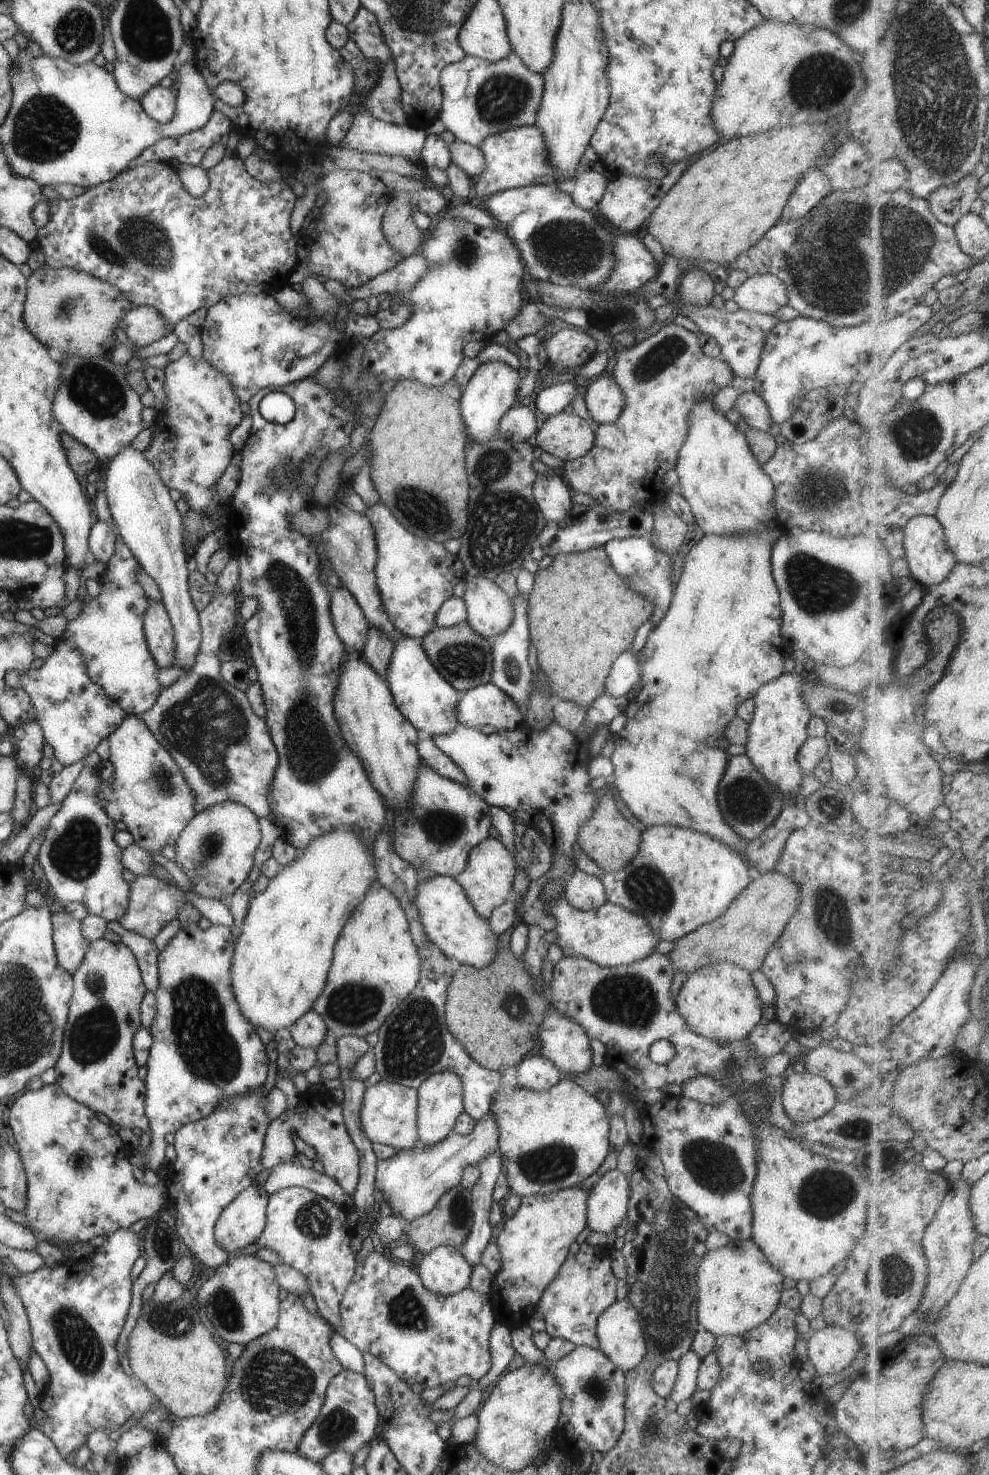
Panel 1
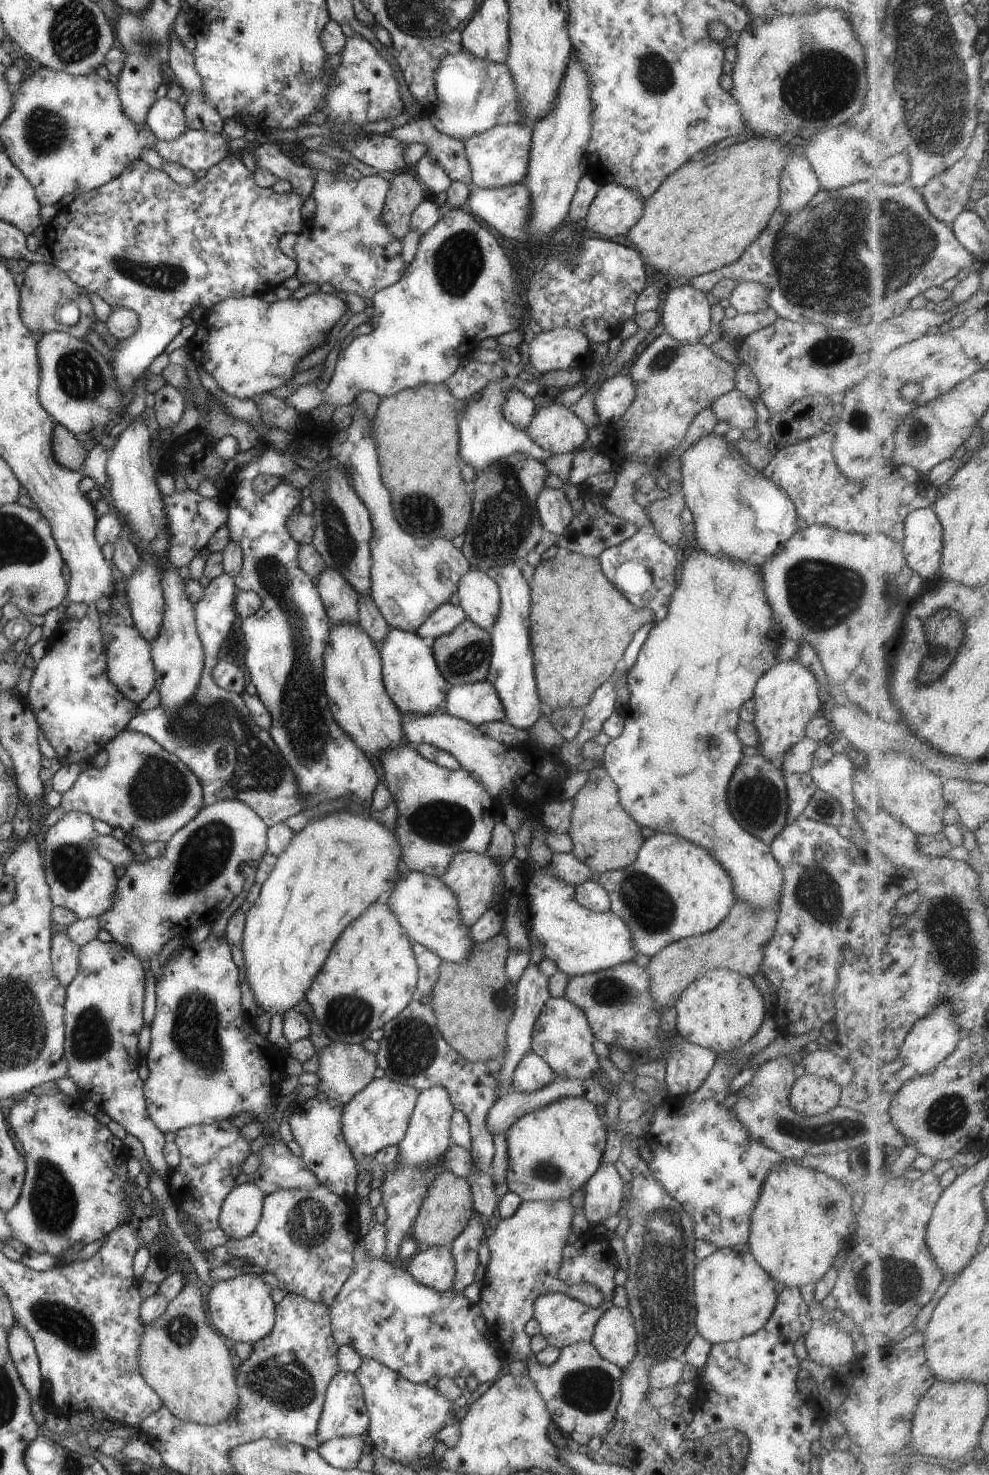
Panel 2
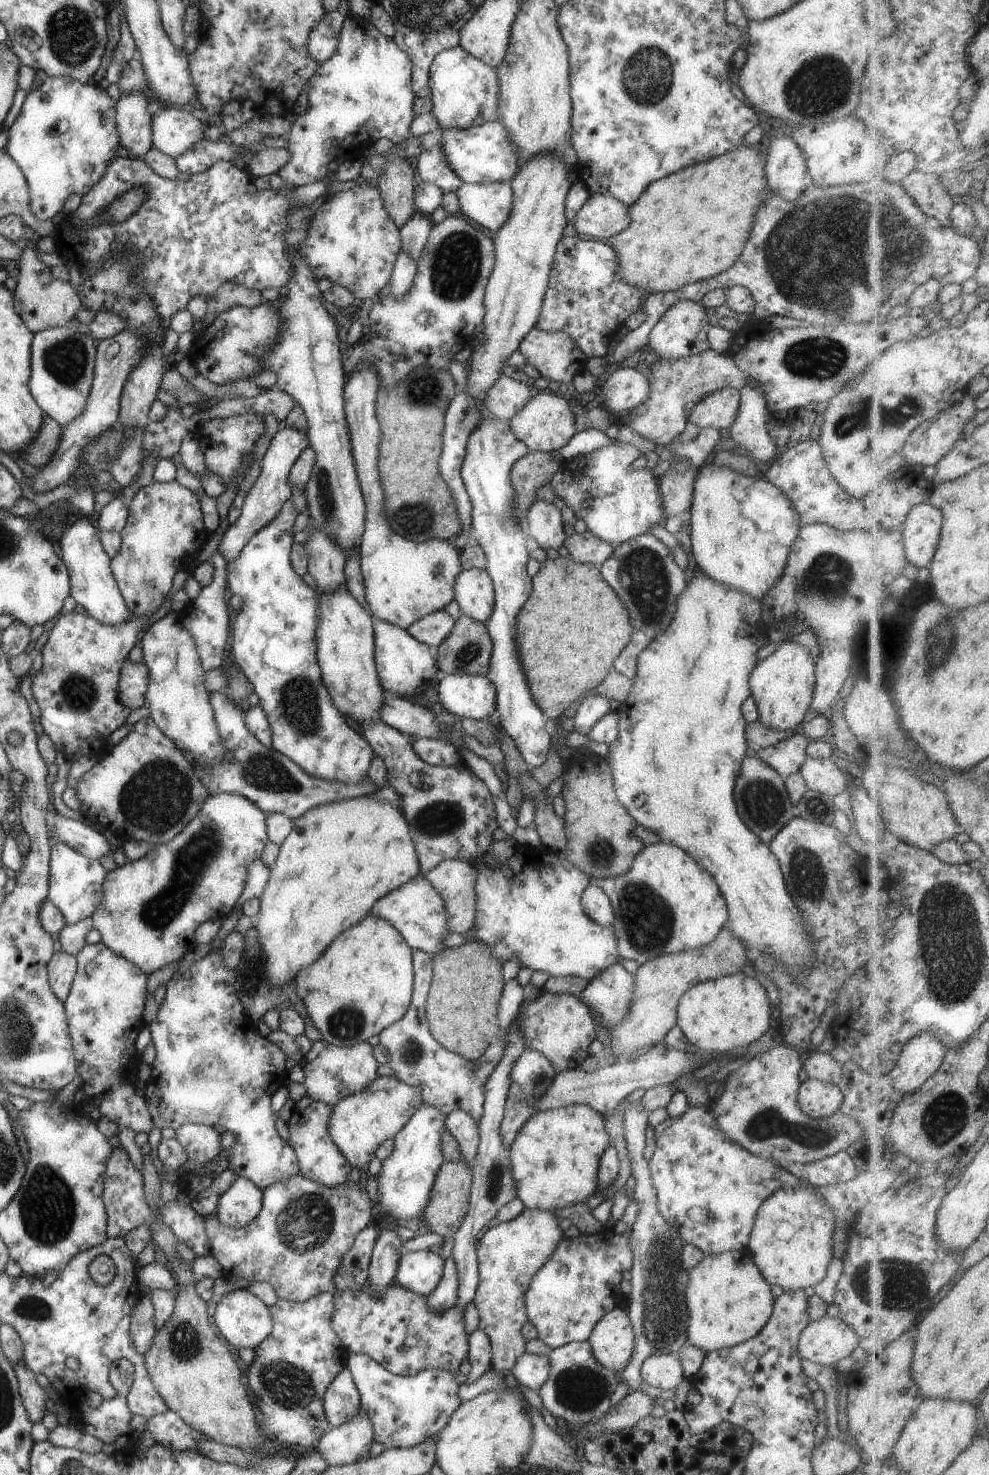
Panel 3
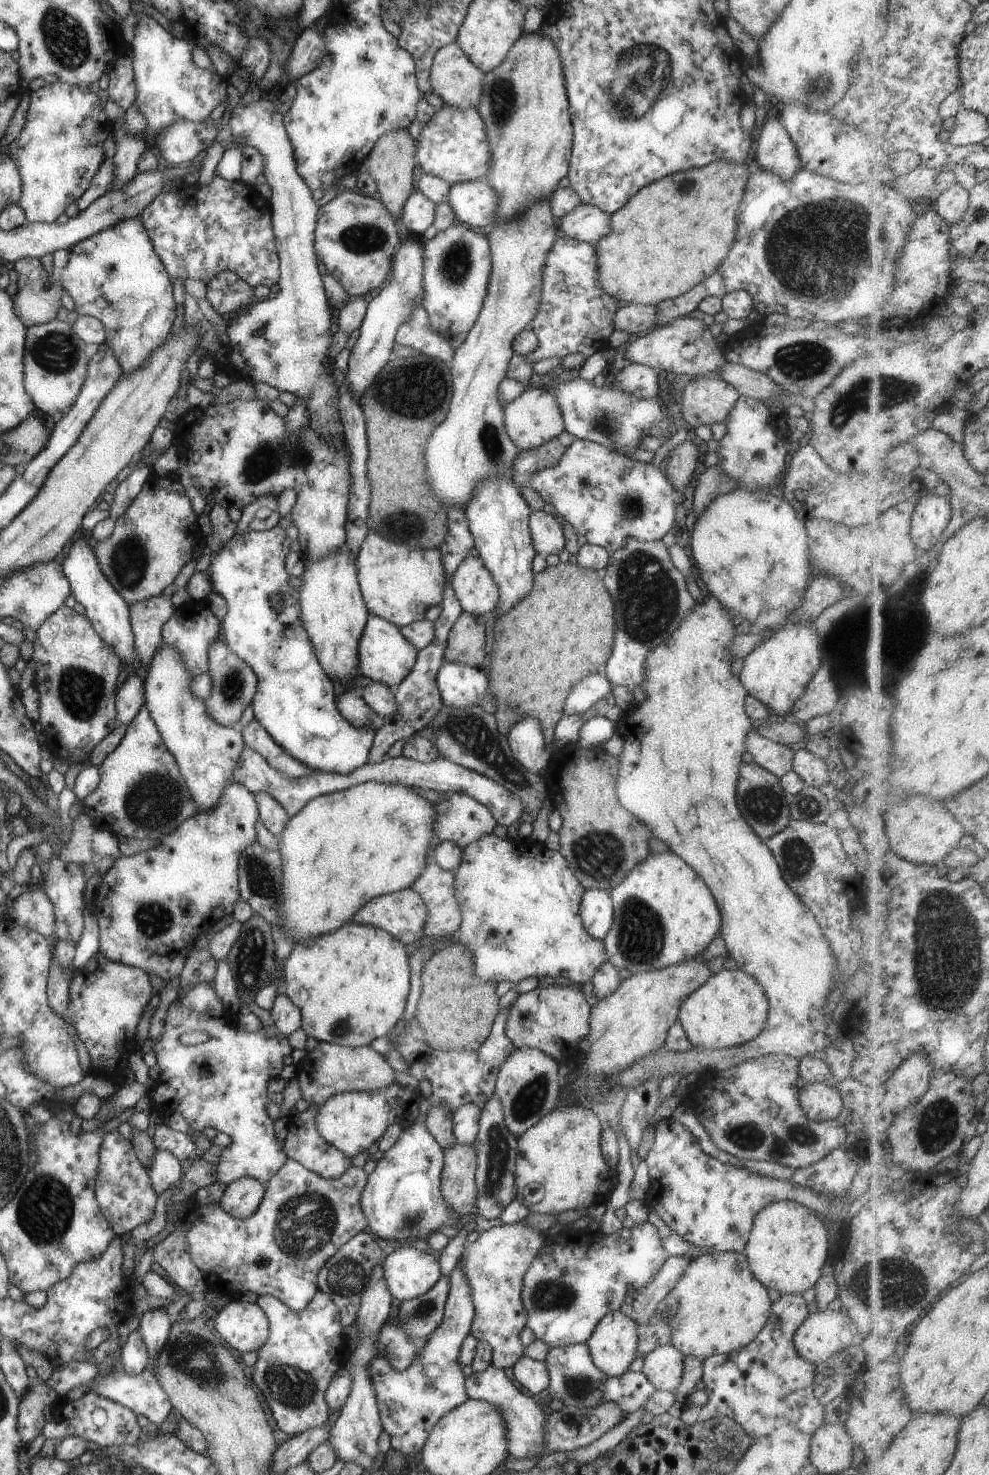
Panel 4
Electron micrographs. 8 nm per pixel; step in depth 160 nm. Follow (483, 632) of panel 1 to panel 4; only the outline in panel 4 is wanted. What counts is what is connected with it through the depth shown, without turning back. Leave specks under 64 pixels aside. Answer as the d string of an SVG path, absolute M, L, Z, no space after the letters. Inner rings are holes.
M465 557L450 576L450 587L466 613L485 616L494 610L498 588L481 559Z

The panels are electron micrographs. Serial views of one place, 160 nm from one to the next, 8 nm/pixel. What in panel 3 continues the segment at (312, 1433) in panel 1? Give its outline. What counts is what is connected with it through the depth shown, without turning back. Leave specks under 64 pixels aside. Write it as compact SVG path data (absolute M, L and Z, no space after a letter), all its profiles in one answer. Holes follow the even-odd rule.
M344 1366L325 1389L322 1407L331 1429L358 1413L360 1394L347 1367Z

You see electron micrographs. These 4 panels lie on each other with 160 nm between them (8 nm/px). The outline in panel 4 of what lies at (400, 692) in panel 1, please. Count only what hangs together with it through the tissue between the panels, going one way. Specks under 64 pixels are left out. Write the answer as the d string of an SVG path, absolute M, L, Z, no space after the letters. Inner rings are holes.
M375 615L365 621L358 644L358 665L361 674L372 681L394 689L412 671L417 649L401 634L394 624Z

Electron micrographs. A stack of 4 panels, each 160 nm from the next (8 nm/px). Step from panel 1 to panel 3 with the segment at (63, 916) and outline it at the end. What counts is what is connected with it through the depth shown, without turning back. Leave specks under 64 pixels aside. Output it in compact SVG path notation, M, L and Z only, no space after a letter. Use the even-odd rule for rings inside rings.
M63 949L57 950L47 962L46 969L51 990L63 1002L75 976L75 957L65 953Z

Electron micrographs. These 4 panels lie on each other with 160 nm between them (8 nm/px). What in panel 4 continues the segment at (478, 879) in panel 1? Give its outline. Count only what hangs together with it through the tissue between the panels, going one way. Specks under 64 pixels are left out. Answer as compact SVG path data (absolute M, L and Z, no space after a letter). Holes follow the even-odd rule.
M429 861L409 886L426 906L422 941L449 937L460 926L460 906L454 897L454 874L455 869L446 870Z

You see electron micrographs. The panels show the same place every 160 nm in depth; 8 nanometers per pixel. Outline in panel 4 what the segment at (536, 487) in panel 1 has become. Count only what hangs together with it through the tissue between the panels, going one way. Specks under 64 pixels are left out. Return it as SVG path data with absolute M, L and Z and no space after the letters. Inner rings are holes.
M543 509L530 511L528 527L536 553L557 555L564 550L565 540L557 516L544 512Z

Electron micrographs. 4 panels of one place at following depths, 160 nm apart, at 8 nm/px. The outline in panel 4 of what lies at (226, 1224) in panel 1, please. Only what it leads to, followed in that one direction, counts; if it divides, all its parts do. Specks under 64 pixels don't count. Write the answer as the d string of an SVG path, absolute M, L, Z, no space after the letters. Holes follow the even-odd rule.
M251 1177L232 1180L222 1192L219 1206L233 1218L251 1216L264 1193L265 1184Z

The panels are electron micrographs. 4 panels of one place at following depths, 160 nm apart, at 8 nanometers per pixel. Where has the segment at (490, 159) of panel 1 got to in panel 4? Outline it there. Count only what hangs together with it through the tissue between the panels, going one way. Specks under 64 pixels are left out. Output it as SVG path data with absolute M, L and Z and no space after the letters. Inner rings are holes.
M442 105L436 109L431 119L422 125L417 141L415 141L414 160L424 173L442 178L446 183L485 180L485 174L490 169L490 146L485 132L483 119L477 109L459 110Z

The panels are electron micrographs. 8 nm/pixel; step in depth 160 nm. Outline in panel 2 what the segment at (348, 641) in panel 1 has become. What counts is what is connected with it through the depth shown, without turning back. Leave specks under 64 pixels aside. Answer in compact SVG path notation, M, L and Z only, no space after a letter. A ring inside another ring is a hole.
M325 565L317 575L316 588L331 624L358 620L358 594L337 570Z

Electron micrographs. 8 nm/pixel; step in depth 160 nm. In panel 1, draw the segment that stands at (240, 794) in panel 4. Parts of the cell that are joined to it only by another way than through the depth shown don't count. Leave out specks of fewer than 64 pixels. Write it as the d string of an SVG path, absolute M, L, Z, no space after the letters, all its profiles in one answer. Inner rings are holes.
M221 801L197 811L178 834L174 842L174 862L189 878L193 892L202 897L217 899L226 903L230 894L246 879L252 865L253 854L259 844L258 818L242 804ZM139 875L129 883L130 893L128 896L128 905L125 914L119 918L117 921L126 931L131 931L143 936L143 938L148 938L150 941L155 938L156 934L171 920L176 918L179 907L182 903L189 903L184 899L183 892L180 892L175 884L175 882L167 882L173 884L166 884L165 882L157 879L151 875Z

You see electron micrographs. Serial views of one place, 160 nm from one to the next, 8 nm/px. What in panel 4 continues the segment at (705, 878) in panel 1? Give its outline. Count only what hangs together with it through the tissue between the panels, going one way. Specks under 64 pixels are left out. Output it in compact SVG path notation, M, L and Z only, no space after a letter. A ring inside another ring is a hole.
M671 852L648 853L648 855L644 859L641 859L641 861L628 872L627 876L608 891L608 893L612 902L613 920L607 934L602 938L602 944L605 948L607 960L618 969L625 968L631 973L643 973L648 970L657 970L661 967L679 963L684 959L695 957L696 954L701 953L707 948L707 945L720 930L721 917L719 910L717 910L716 902L713 902L713 898L711 898L711 892L709 892L707 886L701 882L701 878L697 878L697 874L691 870L691 867L686 862L683 862L676 854L671 854Z

